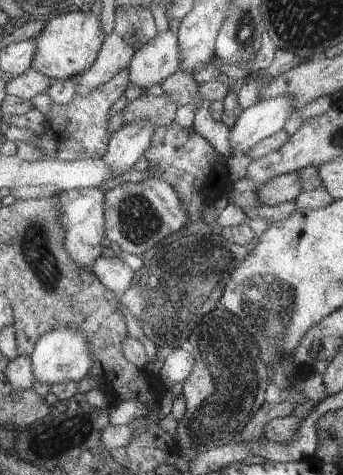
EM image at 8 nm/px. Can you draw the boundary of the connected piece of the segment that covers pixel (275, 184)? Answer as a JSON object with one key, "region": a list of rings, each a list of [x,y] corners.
{"region":[[[291,172],[270,179],[262,189],[257,191],[257,198],[262,201],[263,206],[270,207],[295,201],[302,191],[300,173]]]}

